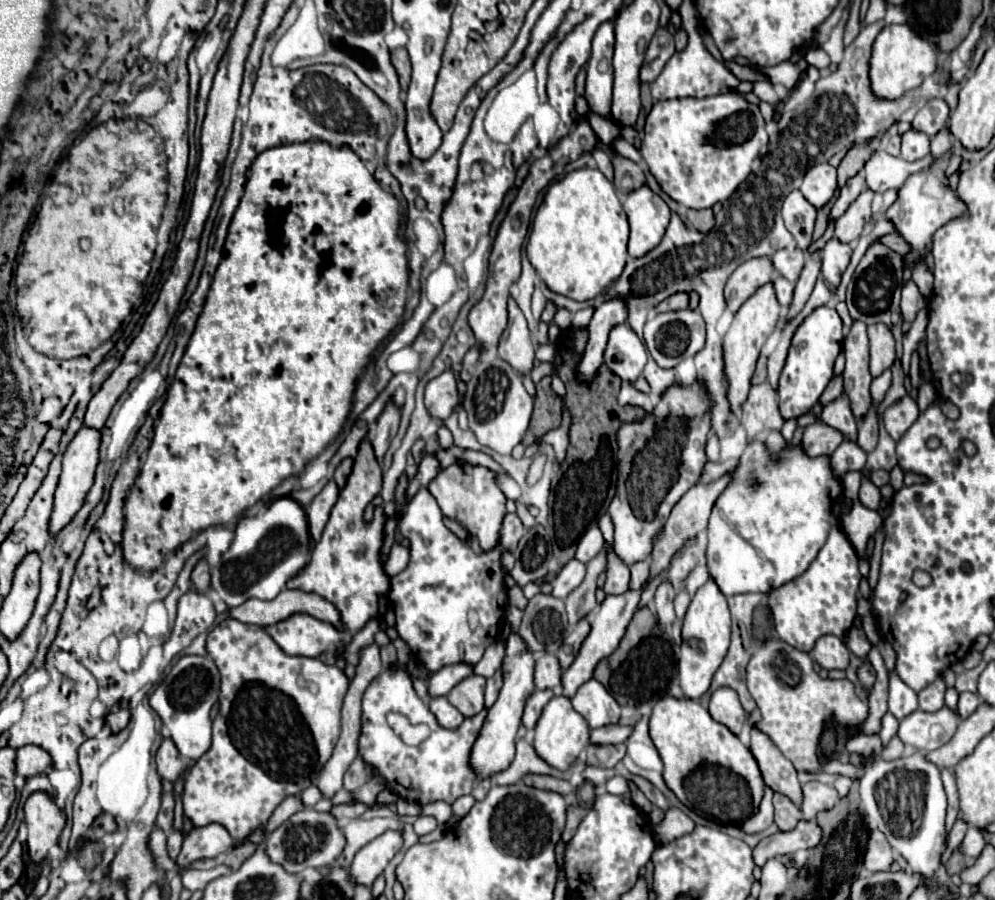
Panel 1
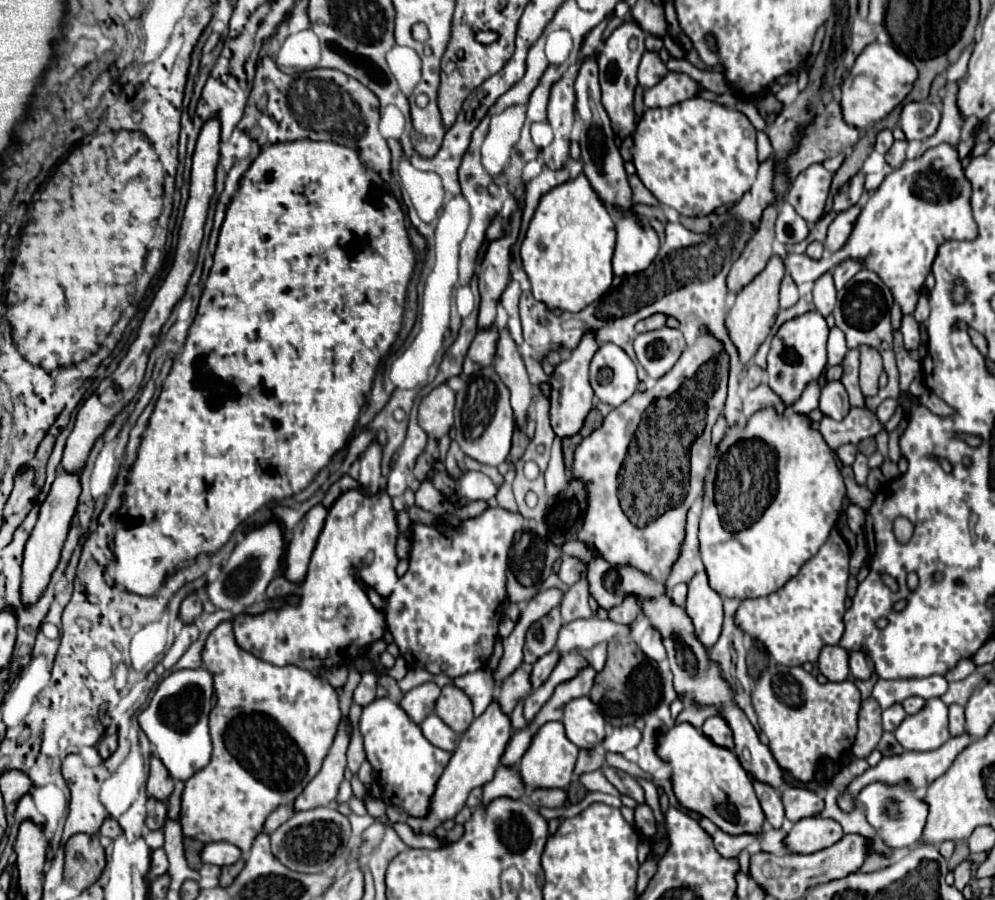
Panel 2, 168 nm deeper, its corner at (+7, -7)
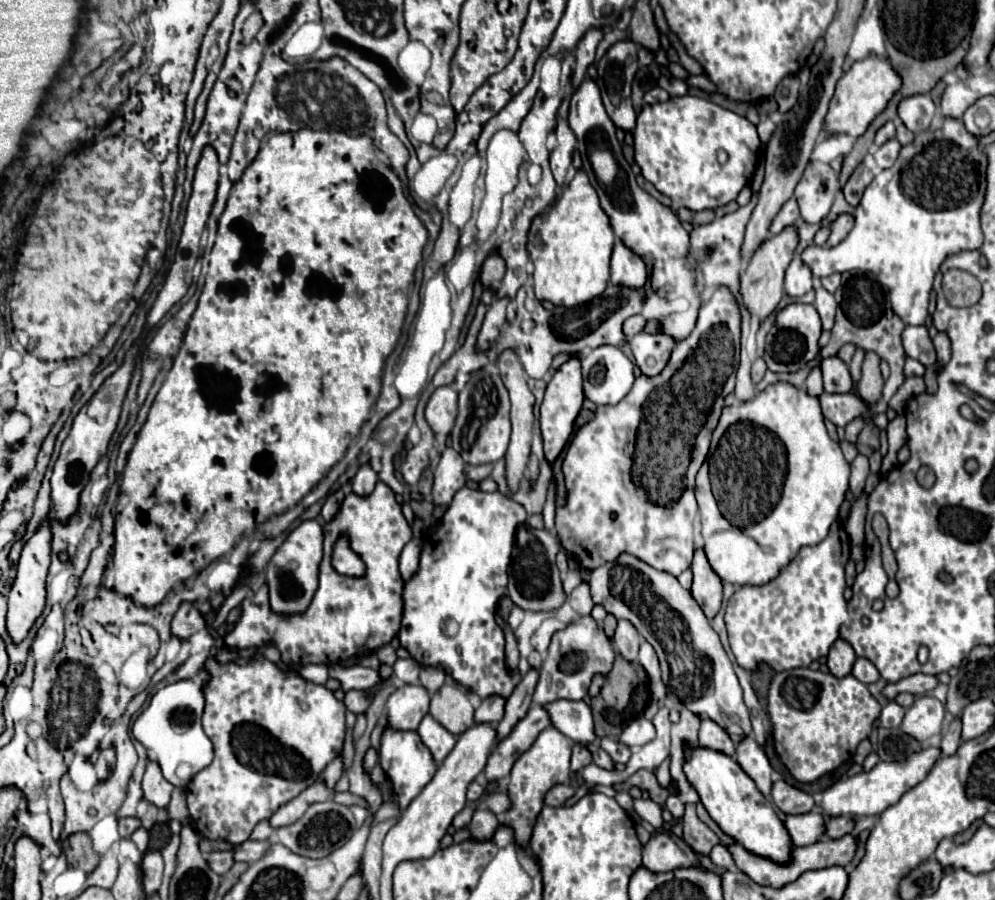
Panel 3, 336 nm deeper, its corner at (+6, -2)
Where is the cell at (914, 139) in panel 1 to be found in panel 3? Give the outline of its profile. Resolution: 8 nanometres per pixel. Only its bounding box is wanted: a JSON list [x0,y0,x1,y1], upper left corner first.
[874,138,902,168]

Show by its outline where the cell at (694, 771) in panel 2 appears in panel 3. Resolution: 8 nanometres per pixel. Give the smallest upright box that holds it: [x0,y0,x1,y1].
[684,748,792,862]

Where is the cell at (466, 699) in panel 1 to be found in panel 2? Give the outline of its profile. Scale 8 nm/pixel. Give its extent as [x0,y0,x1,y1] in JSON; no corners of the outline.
[435,685,473,735]

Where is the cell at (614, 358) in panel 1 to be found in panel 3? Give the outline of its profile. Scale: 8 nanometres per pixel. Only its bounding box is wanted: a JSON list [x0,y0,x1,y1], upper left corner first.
[582,346,634,404]

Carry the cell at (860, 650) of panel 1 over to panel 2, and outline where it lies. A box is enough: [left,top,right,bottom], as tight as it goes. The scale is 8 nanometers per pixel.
[849,651,873,681]

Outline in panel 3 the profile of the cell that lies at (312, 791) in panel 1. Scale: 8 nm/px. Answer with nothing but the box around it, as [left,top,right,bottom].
[252,820,274,840]

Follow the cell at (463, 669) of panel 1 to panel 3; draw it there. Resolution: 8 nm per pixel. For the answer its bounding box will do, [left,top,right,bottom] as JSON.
[386,684,430,730]

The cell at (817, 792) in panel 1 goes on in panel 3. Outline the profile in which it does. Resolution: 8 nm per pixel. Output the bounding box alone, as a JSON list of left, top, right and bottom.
[772,780,816,814]

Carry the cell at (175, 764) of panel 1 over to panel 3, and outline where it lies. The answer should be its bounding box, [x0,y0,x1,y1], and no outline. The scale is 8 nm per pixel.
[142,762,174,808]

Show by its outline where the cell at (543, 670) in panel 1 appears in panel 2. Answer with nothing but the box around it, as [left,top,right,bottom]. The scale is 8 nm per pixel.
[495,667,531,715]

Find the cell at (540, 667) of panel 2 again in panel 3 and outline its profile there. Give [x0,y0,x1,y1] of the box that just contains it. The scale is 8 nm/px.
[496,668,538,740]

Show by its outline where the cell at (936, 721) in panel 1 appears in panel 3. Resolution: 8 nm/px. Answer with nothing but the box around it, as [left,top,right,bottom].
[902,696,946,740]

